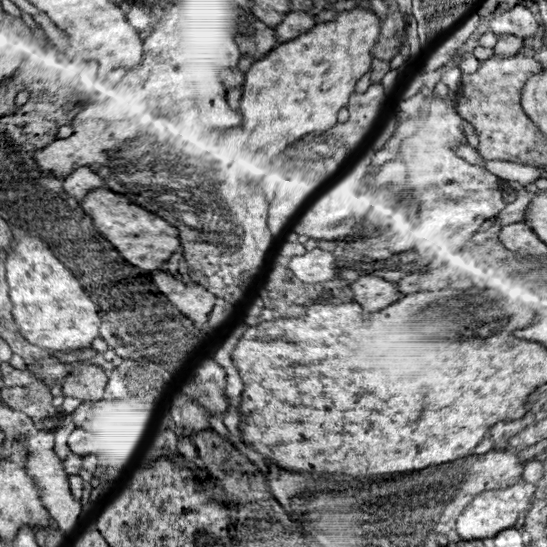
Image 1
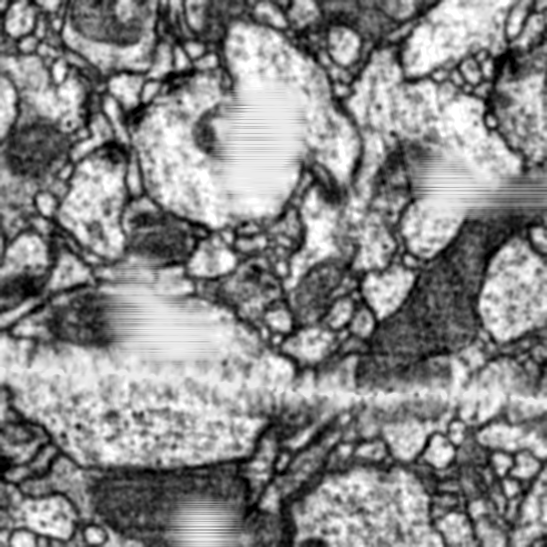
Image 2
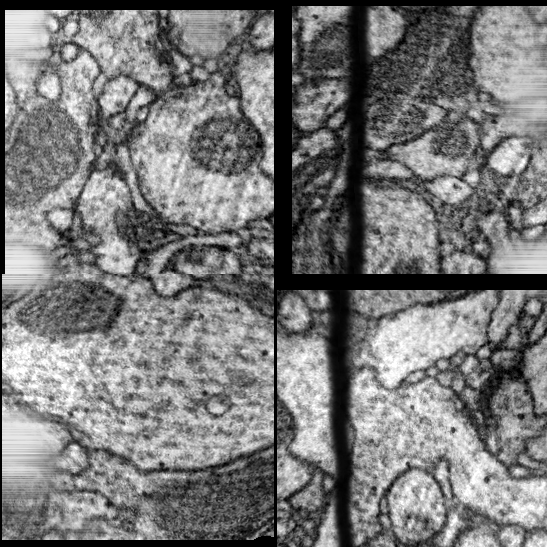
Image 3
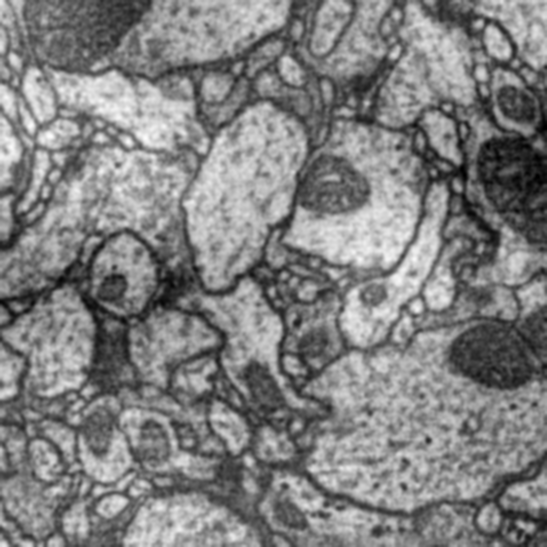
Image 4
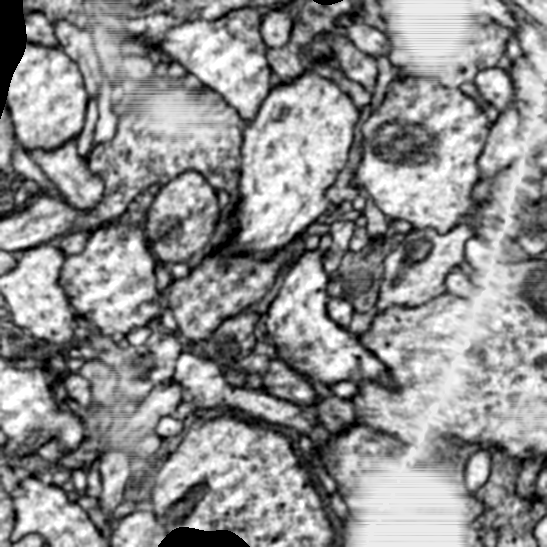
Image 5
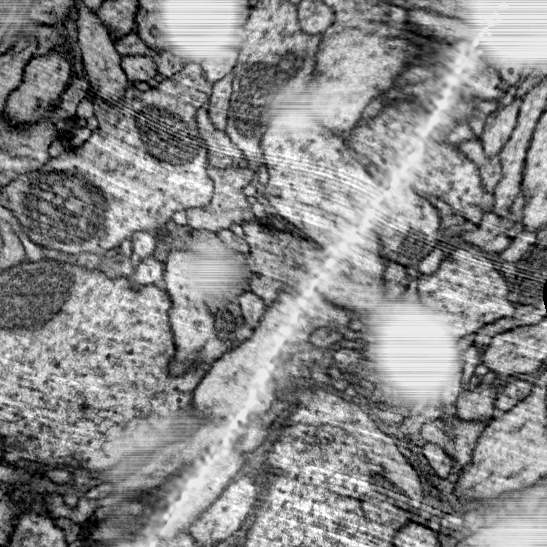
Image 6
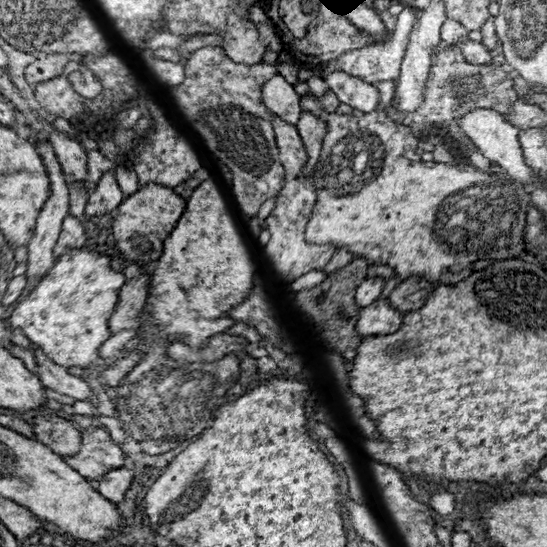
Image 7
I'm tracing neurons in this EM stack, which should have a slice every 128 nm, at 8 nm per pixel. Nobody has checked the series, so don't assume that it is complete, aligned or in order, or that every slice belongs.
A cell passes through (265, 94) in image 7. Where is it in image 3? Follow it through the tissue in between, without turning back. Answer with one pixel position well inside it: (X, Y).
(265, 31)

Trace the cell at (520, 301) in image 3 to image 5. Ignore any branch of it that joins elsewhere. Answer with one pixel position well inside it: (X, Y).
(108, 47)

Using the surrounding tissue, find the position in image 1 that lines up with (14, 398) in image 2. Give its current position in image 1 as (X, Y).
(540, 395)

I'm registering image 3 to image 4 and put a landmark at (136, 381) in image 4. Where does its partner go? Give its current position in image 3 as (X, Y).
(406, 74)

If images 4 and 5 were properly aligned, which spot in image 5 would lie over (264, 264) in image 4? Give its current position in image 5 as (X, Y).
(319, 211)

